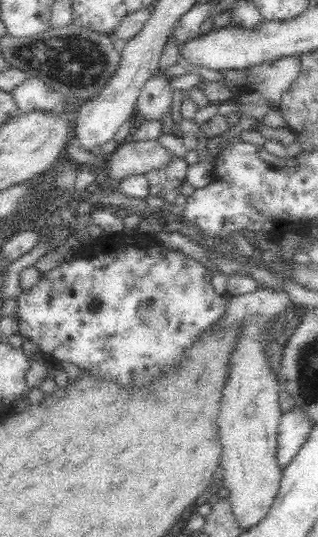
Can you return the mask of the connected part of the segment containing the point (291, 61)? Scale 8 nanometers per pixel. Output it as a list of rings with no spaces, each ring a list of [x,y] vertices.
[[[284,56],[278,60],[256,63],[248,67],[248,71],[252,75],[252,91],[262,93],[268,99],[270,109],[279,110],[282,95],[301,72],[301,60],[300,56]]]

